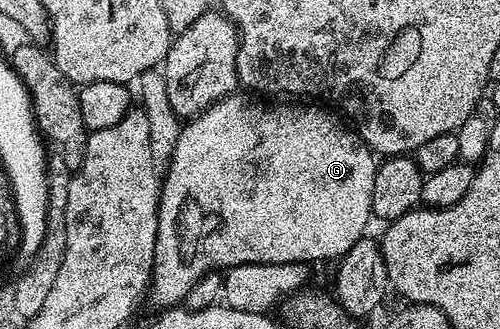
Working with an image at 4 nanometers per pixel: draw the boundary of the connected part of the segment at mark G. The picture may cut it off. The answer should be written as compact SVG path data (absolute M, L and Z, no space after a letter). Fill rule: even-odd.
M233 93L227 99L219 99L213 107L207 107L203 113L197 115L195 119L185 122L180 128L180 136L177 139L177 145L174 146L174 153L171 159L166 163L168 168L168 176L165 174L162 179L162 186L160 189L160 208L158 209L158 237L156 238L156 248L154 249L154 265L152 266L152 282L150 284L150 299L160 306L160 309L171 309L177 305L183 304L189 298L189 295L195 289L195 285L204 275L212 272L223 272L229 267L246 266L251 263L306 263L309 265L315 264L315 259L334 259L339 260L345 256L348 250L355 245L361 238L366 235L369 230L368 222L373 222L374 216L372 214L372 198L374 197L374 181L376 180L376 173L378 170L378 159L371 147L365 145L364 140L356 134L355 130L343 127L336 119L331 119L324 111L319 111L319 106L308 105L312 107L259 107L256 103L247 103L246 100L240 96L240 93ZM212 197L218 197L218 205L212 203Z

